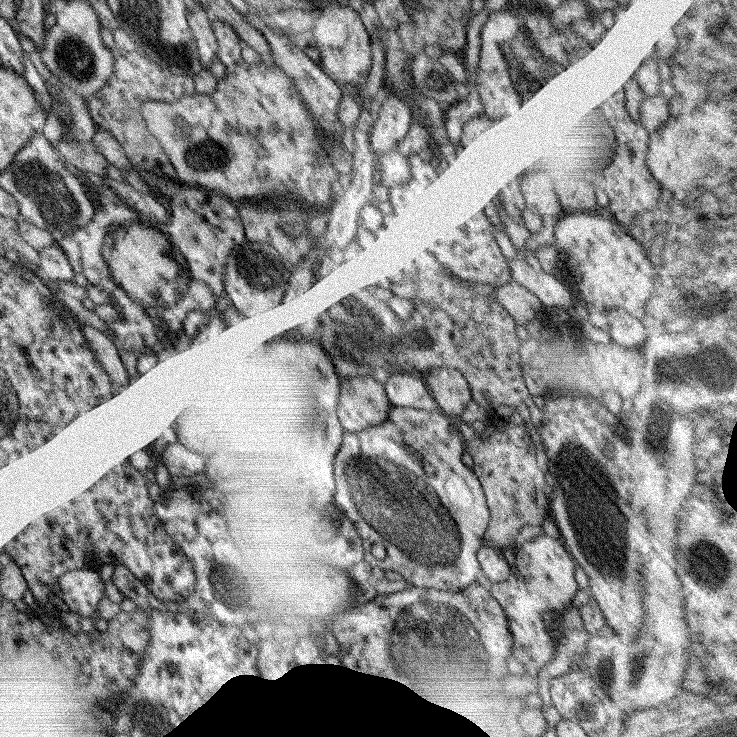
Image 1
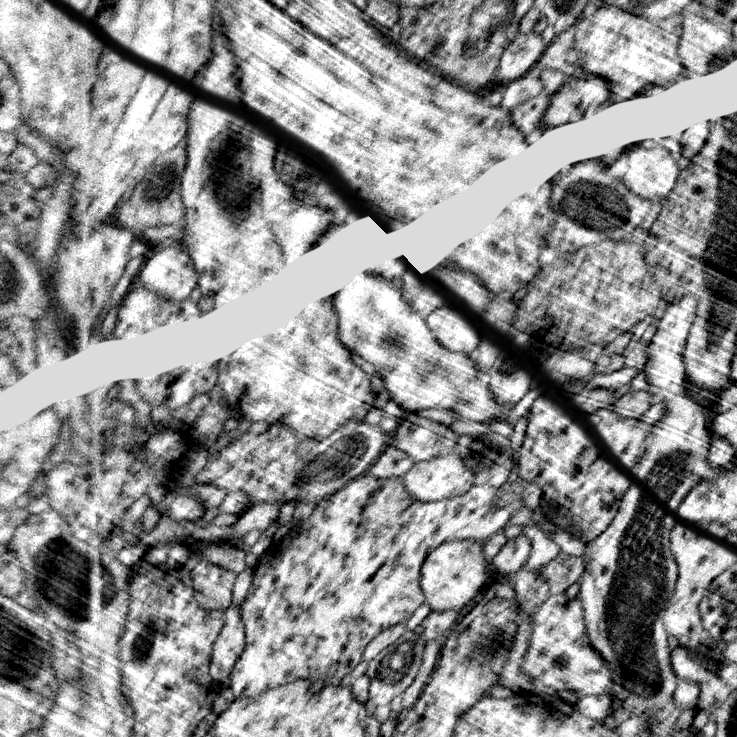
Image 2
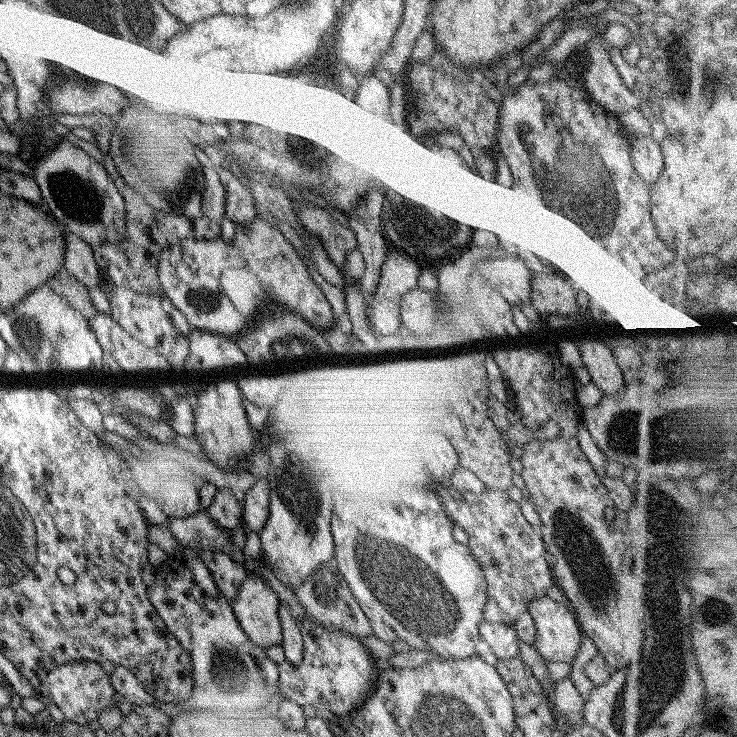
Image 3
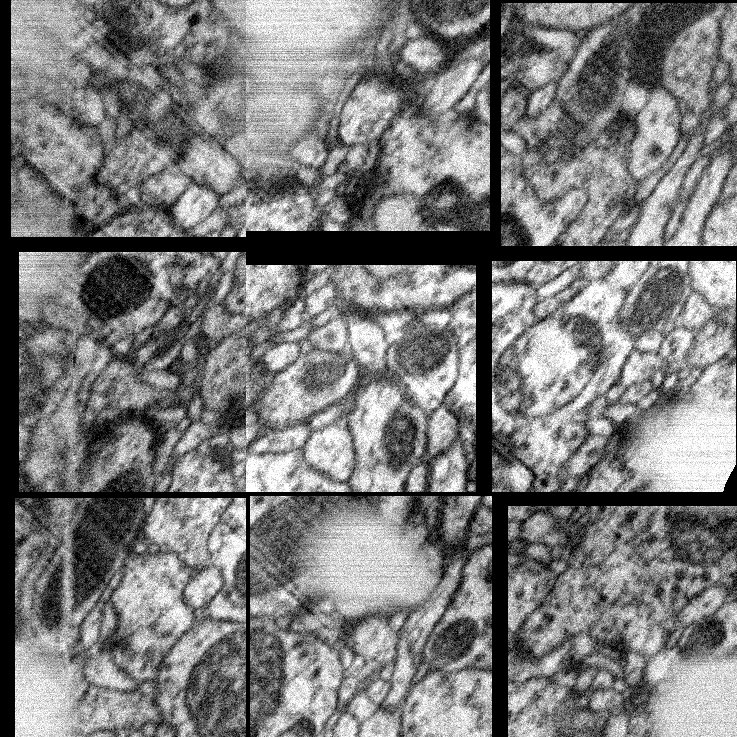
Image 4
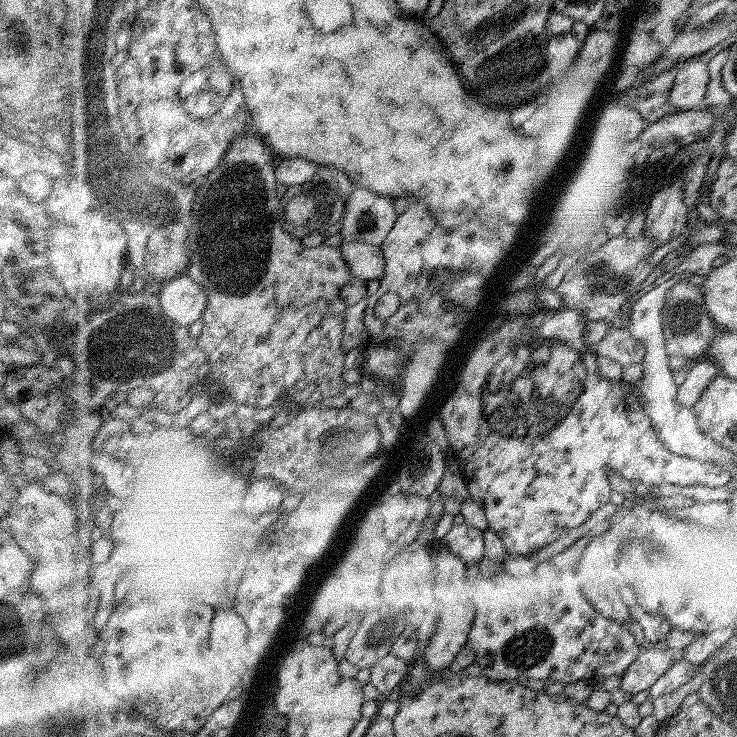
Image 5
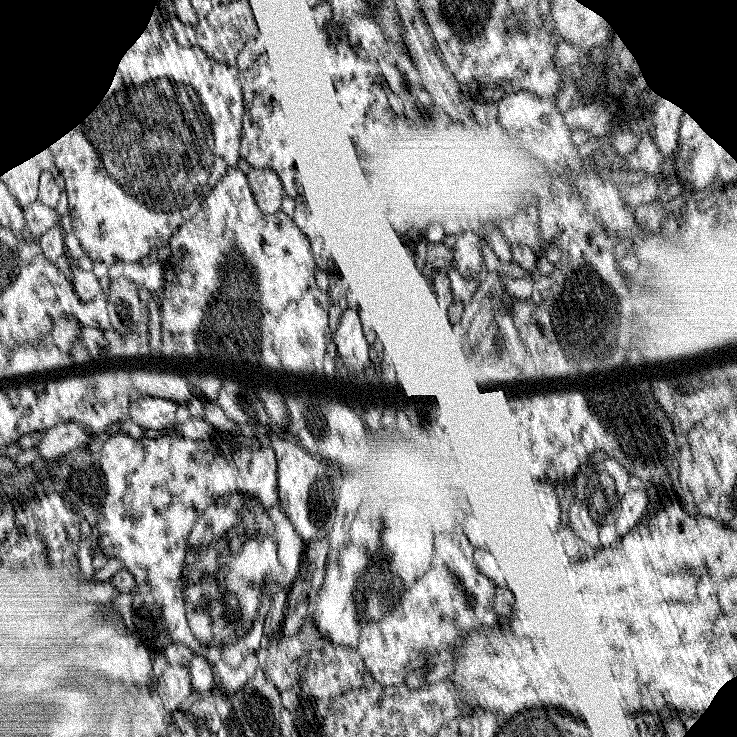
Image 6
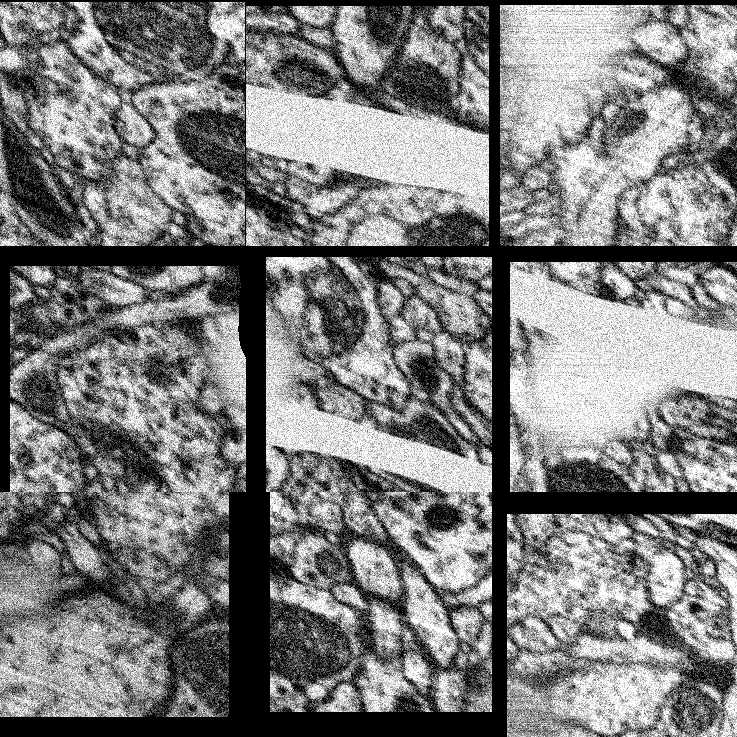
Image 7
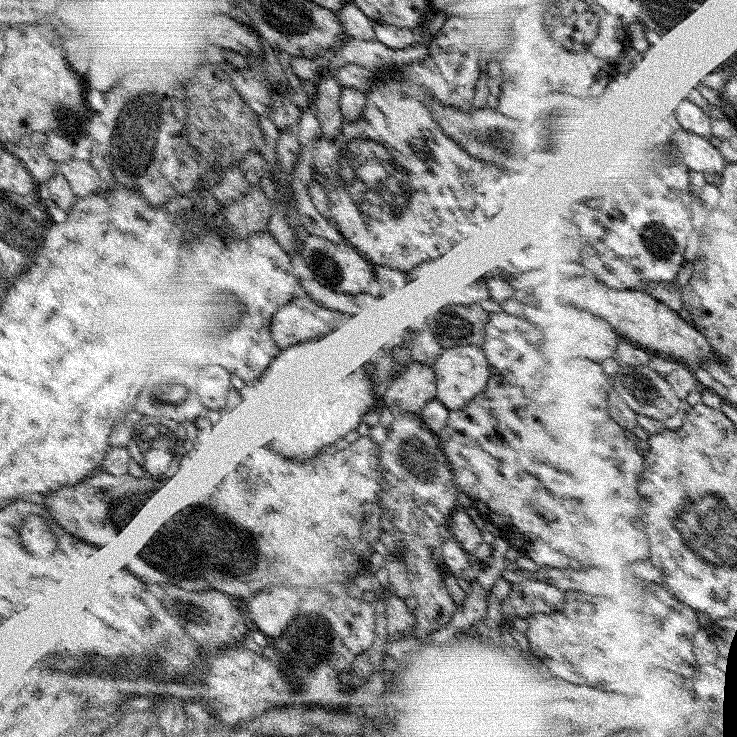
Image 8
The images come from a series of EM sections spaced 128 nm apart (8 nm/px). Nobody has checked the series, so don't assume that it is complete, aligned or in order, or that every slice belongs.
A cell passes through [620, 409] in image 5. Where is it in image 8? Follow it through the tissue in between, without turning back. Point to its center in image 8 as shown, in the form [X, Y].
[404, 192]

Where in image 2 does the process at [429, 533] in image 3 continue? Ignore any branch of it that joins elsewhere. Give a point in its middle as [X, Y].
[344, 577]

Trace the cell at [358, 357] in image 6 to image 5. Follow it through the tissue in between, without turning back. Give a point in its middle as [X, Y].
[268, 495]

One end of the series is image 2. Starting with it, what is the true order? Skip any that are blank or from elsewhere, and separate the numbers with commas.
2, 8, 5, 6, 7, 4, 1, 3

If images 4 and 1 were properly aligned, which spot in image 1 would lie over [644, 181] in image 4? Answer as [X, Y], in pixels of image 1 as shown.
[85, 84]

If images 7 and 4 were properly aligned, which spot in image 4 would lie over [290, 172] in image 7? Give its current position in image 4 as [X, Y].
[309, 343]

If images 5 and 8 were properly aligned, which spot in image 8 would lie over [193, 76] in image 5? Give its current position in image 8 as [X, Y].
[23, 545]

